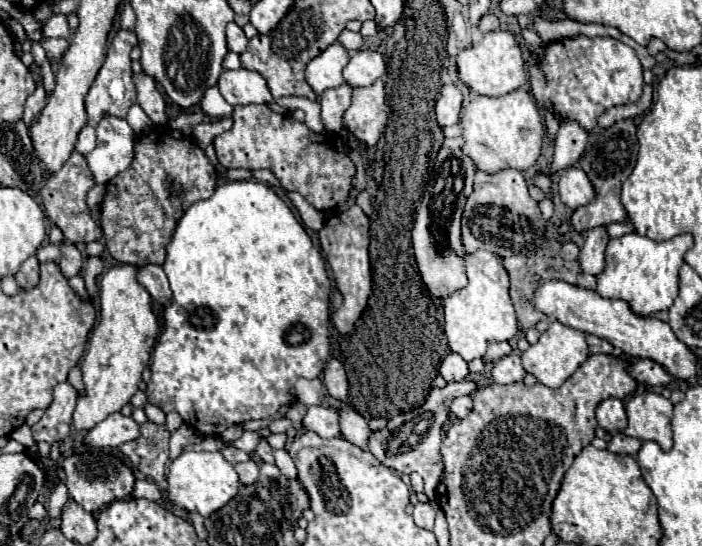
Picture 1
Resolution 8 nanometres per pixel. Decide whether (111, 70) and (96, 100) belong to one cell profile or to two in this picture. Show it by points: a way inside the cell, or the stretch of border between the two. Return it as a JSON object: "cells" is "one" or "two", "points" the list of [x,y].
{"cells":"one","points":[[100,86]]}

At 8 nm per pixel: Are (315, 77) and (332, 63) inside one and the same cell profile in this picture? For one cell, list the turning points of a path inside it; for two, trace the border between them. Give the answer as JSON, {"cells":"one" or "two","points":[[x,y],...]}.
{"cells":"one","points":[[322,69]]}

